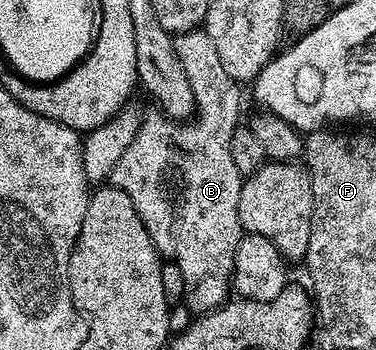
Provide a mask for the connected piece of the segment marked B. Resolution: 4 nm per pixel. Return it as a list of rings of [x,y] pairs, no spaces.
[[[190,28],[180,31],[174,37],[173,48],[175,56],[178,57],[179,64],[183,64],[183,72],[186,73],[187,80],[193,89],[193,101],[195,103],[195,117],[192,120],[174,120],[165,117],[160,112],[154,112],[140,119],[140,126],[135,132],[135,136],[125,145],[123,156],[119,156],[119,160],[113,165],[113,173],[111,175],[112,185],[118,186],[123,192],[127,192],[127,196],[131,198],[131,204],[135,206],[135,212],[139,216],[139,220],[143,220],[143,228],[147,228],[147,232],[151,236],[151,240],[155,244],[158,254],[162,259],[171,261],[177,265],[177,270],[181,273],[181,282],[185,285],[185,302],[191,309],[197,310],[193,312],[208,312],[224,303],[227,295],[231,290],[231,275],[234,273],[233,256],[237,252],[237,243],[243,237],[243,227],[241,225],[241,217],[237,209],[239,208],[239,196],[241,195],[241,183],[243,175],[239,172],[239,168],[235,168],[235,160],[233,153],[229,147],[230,135],[225,134],[225,125],[229,122],[229,117],[240,108],[241,94],[238,83],[233,81],[231,76],[227,76],[227,72],[223,72],[223,64],[219,60],[219,52],[215,52],[215,44],[211,40],[211,36],[207,36],[204,28]]]

